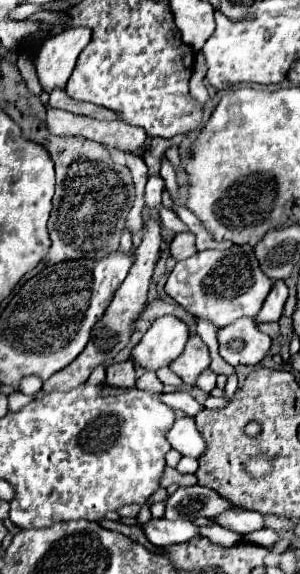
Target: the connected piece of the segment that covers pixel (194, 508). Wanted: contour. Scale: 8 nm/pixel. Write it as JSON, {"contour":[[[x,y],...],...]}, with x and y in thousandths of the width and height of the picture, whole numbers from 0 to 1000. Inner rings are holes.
{"contour":[[[630,847],[630,850],[590,850],[577,864],[557,868],[557,906],[650,906],[650,902],[703,902],[730,899],[750,889],[783,885],[757,868],[723,861],[703,850],[683,847]]]}

